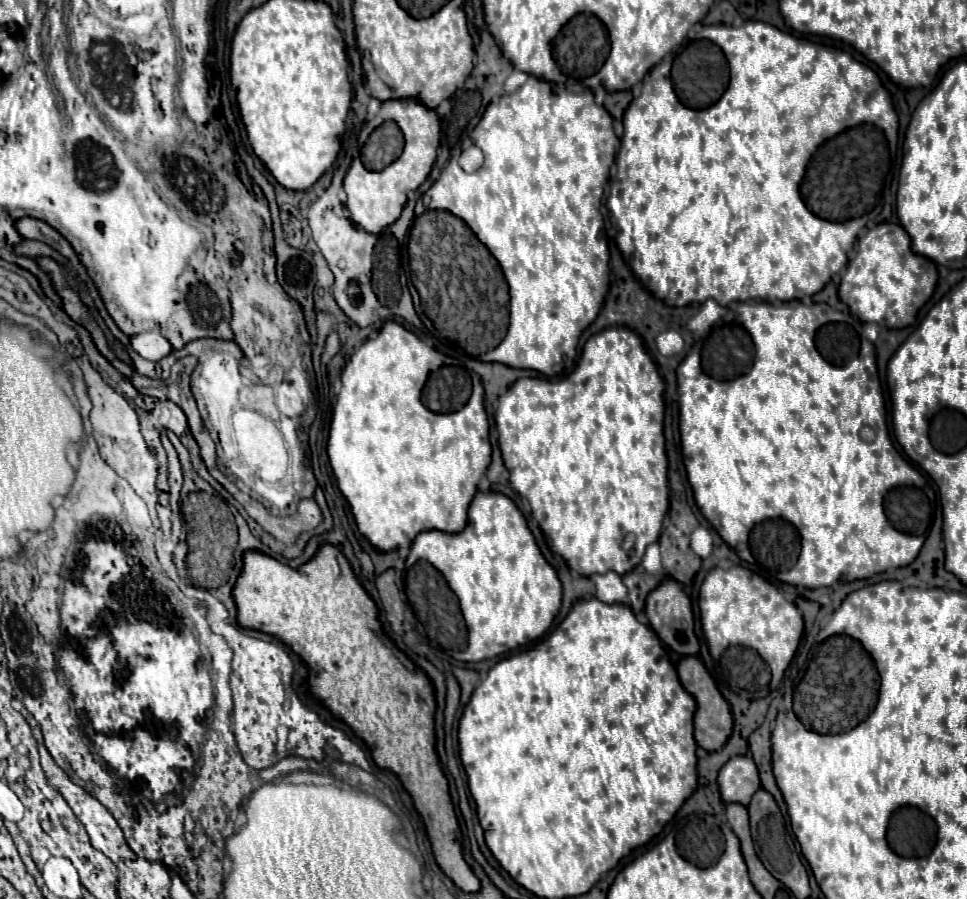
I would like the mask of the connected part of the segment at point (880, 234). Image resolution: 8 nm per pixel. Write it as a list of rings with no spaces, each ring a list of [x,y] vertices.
[[[880,224],[858,240],[856,256],[842,274],[838,296],[862,322],[874,322],[884,328],[906,328],[916,322],[916,314],[932,296],[936,280],[936,264],[910,250],[906,230],[900,224]]]

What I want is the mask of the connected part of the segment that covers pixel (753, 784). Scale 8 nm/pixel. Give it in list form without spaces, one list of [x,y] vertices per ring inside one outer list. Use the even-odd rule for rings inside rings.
[[[734,756],[718,772],[718,790],[720,790],[720,798],[724,804],[738,802],[742,806],[748,806],[758,788],[760,788],[760,778],[758,778],[754,760],[750,756]]]

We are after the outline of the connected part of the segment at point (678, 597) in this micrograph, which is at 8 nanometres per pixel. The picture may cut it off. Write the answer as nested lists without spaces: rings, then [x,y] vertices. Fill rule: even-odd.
[[[664,580],[654,592],[650,592],[646,598],[644,614],[646,614],[650,628],[656,632],[656,636],[662,640],[664,646],[672,648],[674,652],[678,652],[682,656],[694,656],[698,652],[700,644],[694,634],[694,618],[692,618],[690,598],[684,594],[684,590],[678,582]]]

